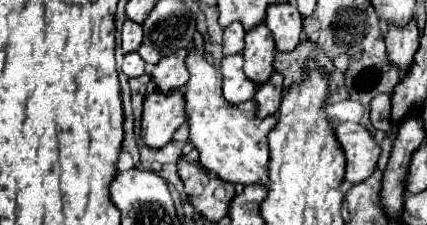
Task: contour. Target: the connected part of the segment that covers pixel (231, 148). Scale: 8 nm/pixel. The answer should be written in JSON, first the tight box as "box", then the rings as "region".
{"box":[186,49,276,185],"region":[[[190,49],[186,59],[190,81],[186,83],[186,119],[190,125],[190,141],[200,151],[200,163],[204,169],[214,171],[216,177],[228,183],[252,185],[268,183],[268,159],[270,149],[266,135],[276,127],[276,117],[258,119],[256,103],[246,101],[232,105],[222,97],[222,73],[208,63],[204,49]]]}

